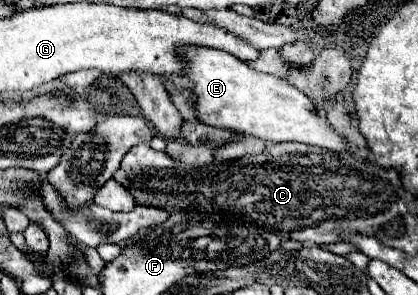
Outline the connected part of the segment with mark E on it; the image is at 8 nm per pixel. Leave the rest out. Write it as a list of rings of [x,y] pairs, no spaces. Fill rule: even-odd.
[[[184,49],[184,61],[188,65],[182,73],[192,81],[200,123],[248,133],[270,143],[298,141],[330,151],[346,151],[346,141],[314,111],[312,101],[284,79],[254,71],[244,61],[218,49]]]

